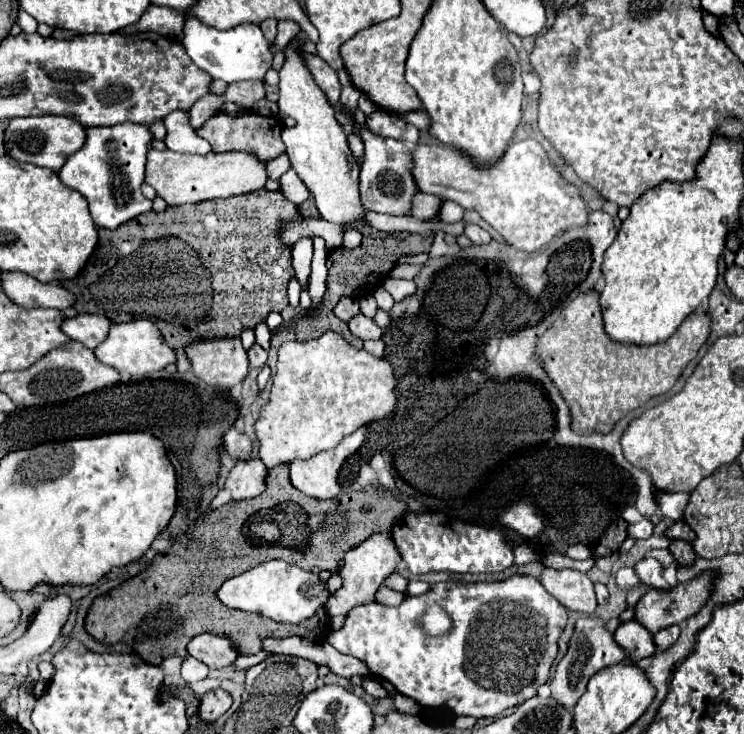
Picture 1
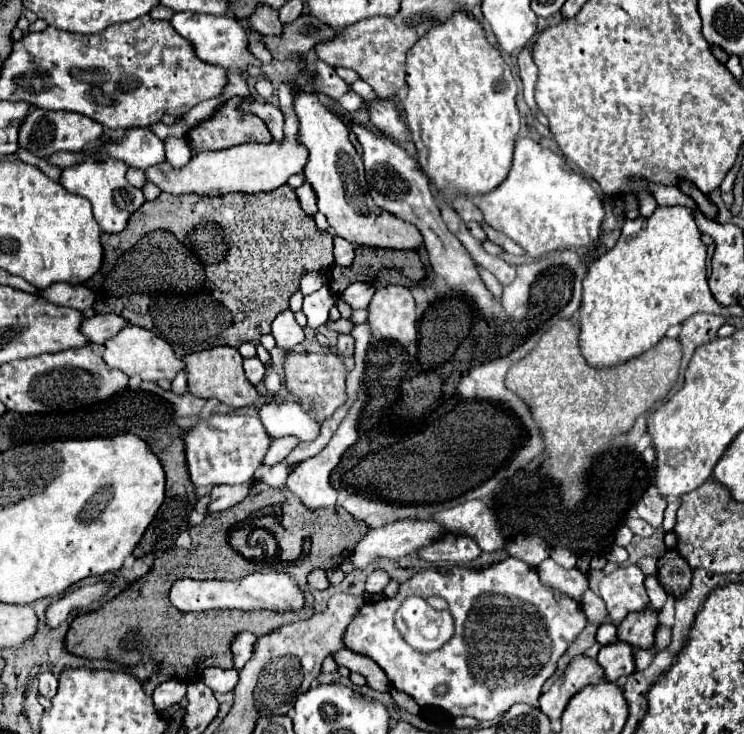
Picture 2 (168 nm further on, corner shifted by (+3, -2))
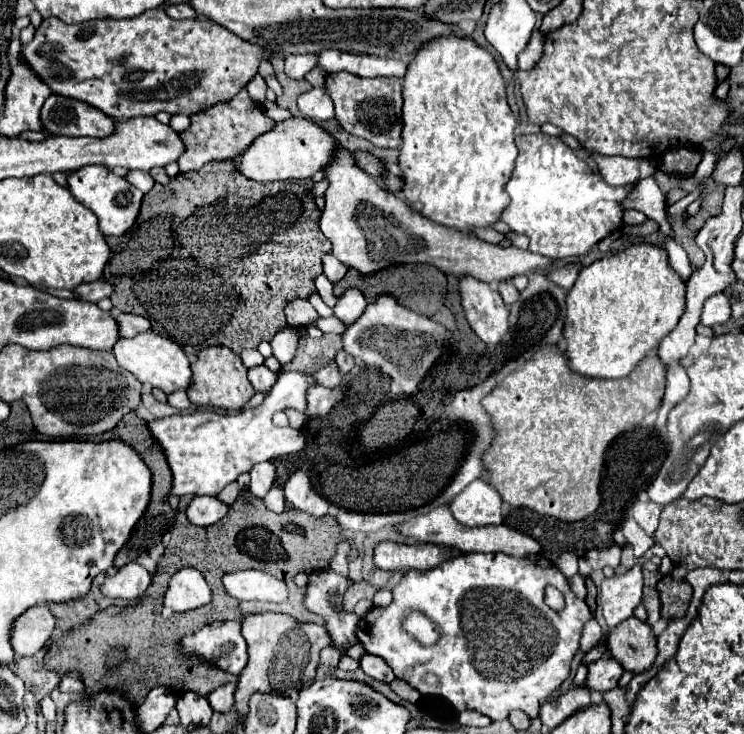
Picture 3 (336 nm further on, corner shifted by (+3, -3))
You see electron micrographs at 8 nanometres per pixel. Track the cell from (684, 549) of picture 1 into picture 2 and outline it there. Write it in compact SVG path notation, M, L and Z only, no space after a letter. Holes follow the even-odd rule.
M667 551L659 563L657 563L657 579L659 583L667 589L669 595L673 595L675 599L681 599L683 593L689 589L691 585L691 577L693 571L691 567L685 563L685 559L681 559L679 553L675 551Z

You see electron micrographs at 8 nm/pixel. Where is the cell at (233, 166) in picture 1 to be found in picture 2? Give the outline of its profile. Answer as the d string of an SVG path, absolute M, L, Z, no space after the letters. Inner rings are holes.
M293 109L285 113L285 129L283 141L271 143L245 143L223 151L203 151L193 157L183 169L173 169L167 161L157 163L145 171L147 179L153 181L161 191L171 195L197 193L197 195L225 195L225 193L261 193L273 191L287 183L287 179L295 173L301 173L307 161L305 145L297 143L299 121Z

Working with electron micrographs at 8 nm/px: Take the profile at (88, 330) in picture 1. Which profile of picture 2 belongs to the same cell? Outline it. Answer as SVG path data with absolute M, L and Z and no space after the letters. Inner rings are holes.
M95 315L83 321L81 331L89 337L91 343L105 343L109 337L115 337L127 321L121 315Z

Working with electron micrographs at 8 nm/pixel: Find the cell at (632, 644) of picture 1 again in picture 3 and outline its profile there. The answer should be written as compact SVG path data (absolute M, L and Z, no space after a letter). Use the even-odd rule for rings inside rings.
M605 656L605 658L589 664L587 686L589 686L591 690L607 692L607 690L611 690L611 688L617 686L621 674L623 674L623 666L621 666L615 658Z

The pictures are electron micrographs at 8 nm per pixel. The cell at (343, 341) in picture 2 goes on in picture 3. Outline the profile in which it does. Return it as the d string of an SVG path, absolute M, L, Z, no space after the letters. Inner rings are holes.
M339 350L339 352L337 352L337 356L335 356L335 360L337 360L337 364L339 364L341 374L347 374L347 372L355 366L355 358L353 358L353 356L349 356L345 350Z

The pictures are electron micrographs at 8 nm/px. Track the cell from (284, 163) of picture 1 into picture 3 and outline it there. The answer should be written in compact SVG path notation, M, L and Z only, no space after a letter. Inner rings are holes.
M265 102L265 104L263 104L263 112L265 112L271 120L275 120L275 122L281 122L281 120L285 120L285 118L291 116L291 112L289 112L287 108L283 108L283 106L275 104L275 102Z

